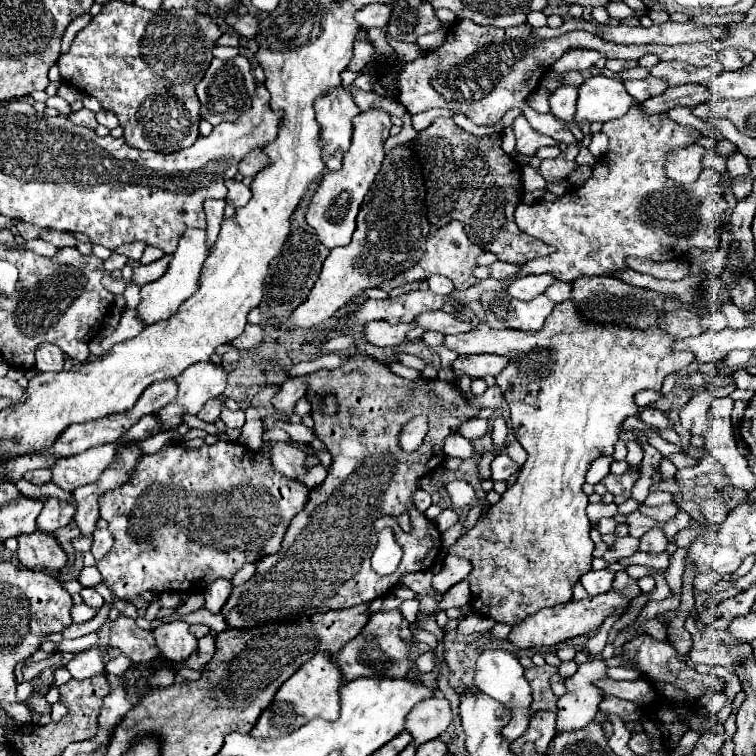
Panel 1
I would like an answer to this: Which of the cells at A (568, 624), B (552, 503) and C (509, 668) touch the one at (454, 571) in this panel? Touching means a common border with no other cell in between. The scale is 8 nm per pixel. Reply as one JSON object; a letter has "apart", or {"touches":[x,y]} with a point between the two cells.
{"A":"apart","B":{"touches":[465,558]},"C":"apart"}

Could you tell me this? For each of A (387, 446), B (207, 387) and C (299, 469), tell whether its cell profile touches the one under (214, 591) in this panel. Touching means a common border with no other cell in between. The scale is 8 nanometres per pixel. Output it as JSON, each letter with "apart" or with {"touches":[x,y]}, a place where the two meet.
{"A":{"touches":[226,599]},"B":"apart","C":"apart"}

